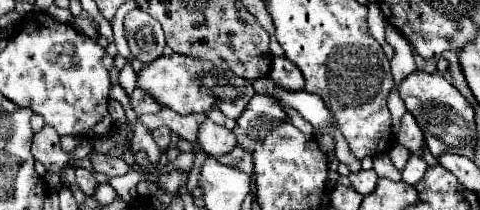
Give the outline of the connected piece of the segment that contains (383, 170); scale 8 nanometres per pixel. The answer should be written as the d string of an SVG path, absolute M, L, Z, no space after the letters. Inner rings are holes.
M380 153L380 155L374 157L374 171L378 173L378 177L390 177L392 181L400 181L402 179L402 171L398 171L392 165L388 153Z

